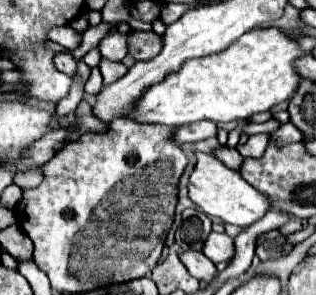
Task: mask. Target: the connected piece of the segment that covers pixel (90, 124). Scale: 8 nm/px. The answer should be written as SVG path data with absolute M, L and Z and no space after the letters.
M82 100L76 108L75 126L68 131L68 139L64 142L64 146L77 141L86 132L92 132L92 134L96 134L96 132L108 132L108 128L110 128L109 124L95 117L92 113L91 105L88 104L90 102Z

